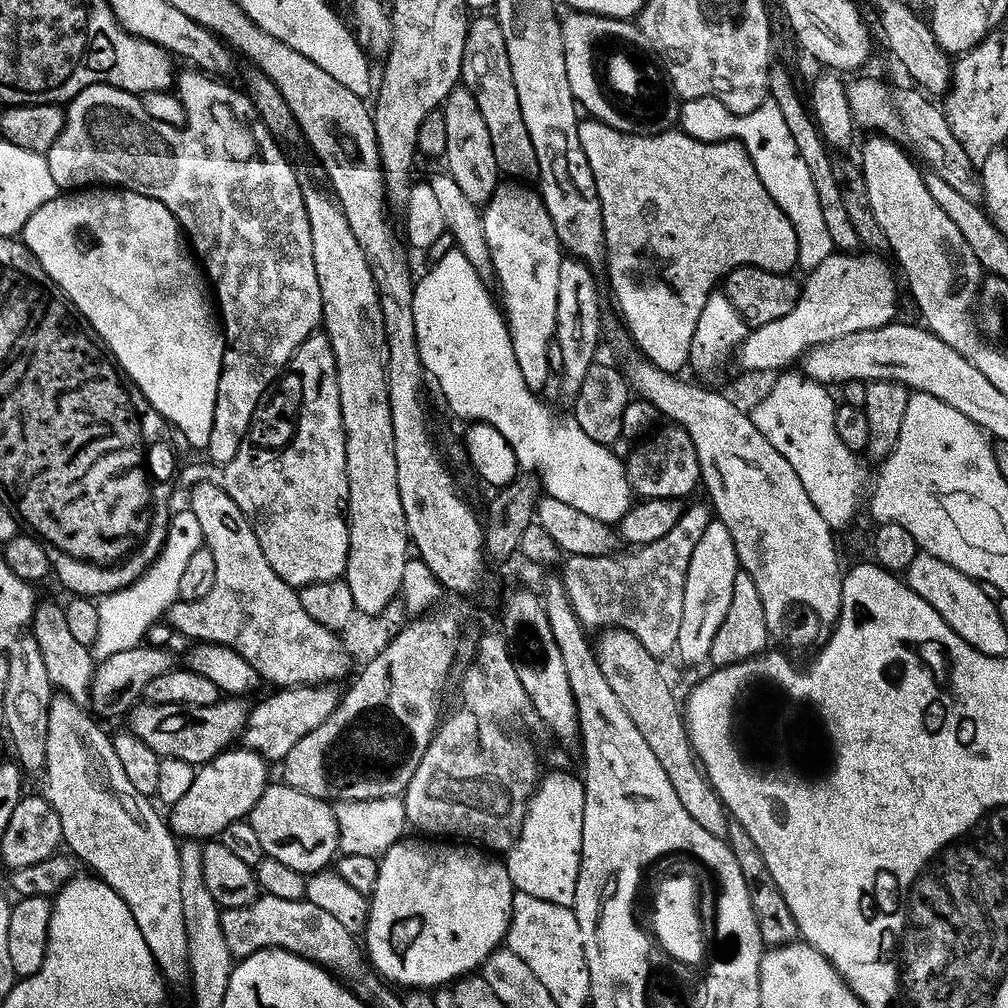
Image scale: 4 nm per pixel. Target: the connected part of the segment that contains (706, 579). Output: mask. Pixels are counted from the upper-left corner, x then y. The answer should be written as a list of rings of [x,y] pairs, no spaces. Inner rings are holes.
[[[713,518],[698,538],[694,554],[690,554],[690,566],[686,570],[686,586],[682,594],[682,626],[678,630],[675,651],[688,664],[705,663],[710,654],[710,642],[726,618],[730,606],[730,593],[734,590],[734,574],[738,571],[738,561],[734,550],[734,538],[721,520]]]

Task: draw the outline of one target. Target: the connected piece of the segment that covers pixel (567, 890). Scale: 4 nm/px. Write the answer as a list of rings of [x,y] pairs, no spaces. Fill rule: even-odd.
[[[552,772],[543,777],[540,783],[536,785],[536,792],[528,802],[528,813],[524,819],[524,825],[520,831],[520,837],[516,840],[513,848],[508,849],[506,853],[506,863],[510,882],[513,889],[517,892],[534,894],[534,898],[542,898],[546,902],[554,902],[558,906],[572,907],[574,902],[574,886],[578,886],[578,866],[580,865],[580,855],[582,854],[582,810],[584,809],[584,782],[579,775],[571,776],[568,772]]]

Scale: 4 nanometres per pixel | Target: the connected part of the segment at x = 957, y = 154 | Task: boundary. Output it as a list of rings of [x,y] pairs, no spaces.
[[[860,76],[852,81],[849,79],[846,89],[850,114],[857,126],[861,129],[869,128],[869,133],[887,136],[897,144],[907,146],[917,157],[920,155],[928,163],[926,166],[929,171],[944,178],[947,185],[952,186],[962,197],[968,198],[973,204],[983,201],[977,165],[970,162],[966,150],[962,150],[958,138],[954,138],[939,103],[933,102],[920,90],[892,93],[882,81],[872,76]]]

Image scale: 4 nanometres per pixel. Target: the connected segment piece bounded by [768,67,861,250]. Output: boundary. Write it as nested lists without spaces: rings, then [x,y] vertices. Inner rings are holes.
[[[773,67],[768,74],[768,94],[773,102],[782,110],[782,118],[786,127],[794,137],[794,146],[798,146],[798,154],[806,161],[810,169],[810,179],[814,181],[814,191],[818,193],[818,202],[822,209],[822,219],[826,221],[826,230],[830,230],[832,247],[836,250],[856,250],[861,247],[858,234],[854,234],[854,226],[850,222],[850,214],[842,202],[842,182],[836,177],[836,164],[832,160],[830,149],[820,137],[816,124],[812,120],[811,111],[805,97],[796,89],[792,76],[784,68]]]

